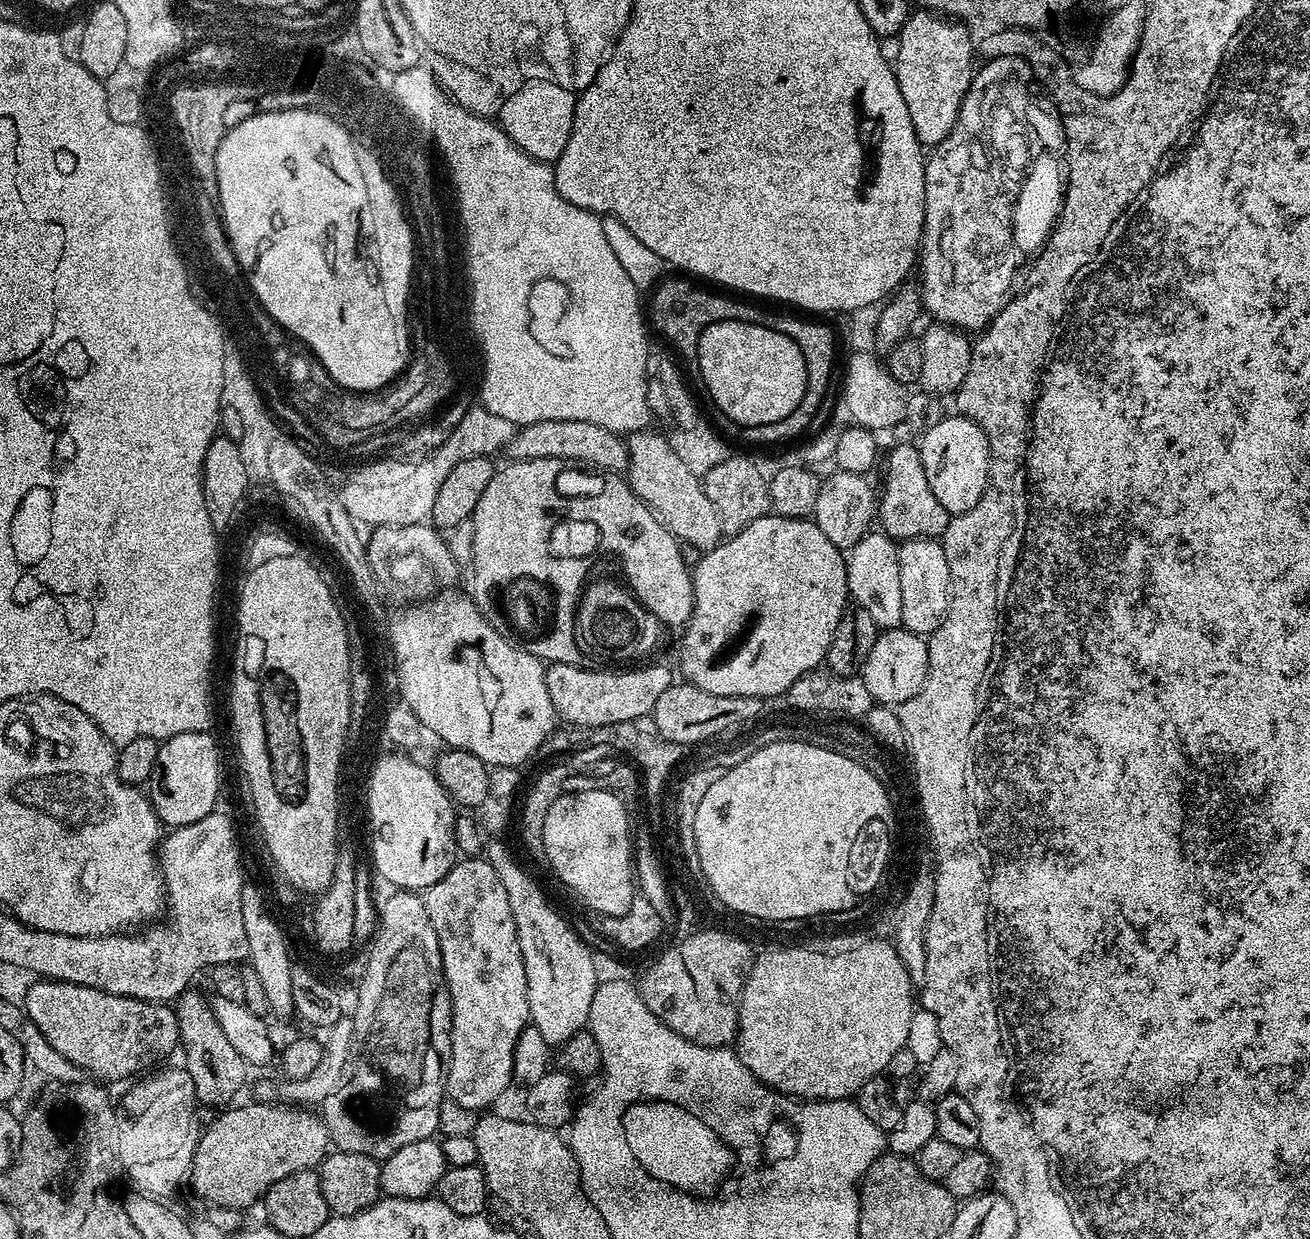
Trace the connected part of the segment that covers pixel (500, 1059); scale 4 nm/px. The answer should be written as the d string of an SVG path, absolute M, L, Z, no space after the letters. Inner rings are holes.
M464 858L453 864L440 881L430 886L423 893L426 914L430 918L430 926L434 926L434 934L440 939L440 953L444 967L444 981L448 983L448 993L452 999L452 1051L446 1064L446 1096L447 1099L459 1102L473 1110L488 1110L492 1103L513 1083L512 1067L514 1066L514 1046L529 1023L528 991L526 990L526 970L522 966L522 954L518 946L518 934L514 926L514 914L510 914L510 898L506 898L506 889L502 887L502 878L494 874L494 866L490 866L484 858Z

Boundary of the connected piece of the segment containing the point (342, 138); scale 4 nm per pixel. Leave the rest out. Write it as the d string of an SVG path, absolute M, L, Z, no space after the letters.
M311 108L282 109L277 112L257 112L255 116L238 122L222 138L216 155L217 198L219 200L220 218L224 232L232 245L233 254L241 268L247 270L246 281L257 302L273 317L289 337L300 339L319 364L331 374L343 389L354 393L371 393L391 385L400 375L396 364L403 364L396 356L396 339L392 337L392 324L388 324L388 312L384 312L384 300L368 276L364 260L360 260L360 251L356 249L356 235L364 221L364 184L360 184L360 172L356 172L356 160L352 160L352 148L348 148L349 133L339 119L325 112L313 111Z

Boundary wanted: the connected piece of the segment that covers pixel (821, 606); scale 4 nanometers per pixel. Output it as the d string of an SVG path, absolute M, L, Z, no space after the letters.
M769 514L758 518L754 522L750 522L750 526L746 526L740 532L729 535L727 539L711 548L706 553L699 557L700 561L694 564L694 571L692 572L692 616L689 617L686 627L683 629L684 641L680 644L680 668L684 671L683 679L687 683L698 686L702 690L706 690L710 694L718 694L719 696L758 696L761 698L769 698L768 696L776 696L776 698L783 697L790 686L794 686L794 682L798 682L800 676L804 676L808 672L819 669L825 663L825 656L830 648L831 640L835 637L835 631L838 630L840 619L846 613L846 609L850 604L850 597L847 588L847 566L845 564L846 556L841 549L834 546L834 542L830 542L830 538L826 538L826 534L822 534L822 530L816 525L815 519L805 518L799 520L798 518L786 518L785 516L778 516Z

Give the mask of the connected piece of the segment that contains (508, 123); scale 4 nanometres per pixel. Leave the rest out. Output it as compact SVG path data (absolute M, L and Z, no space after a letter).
M528 80L506 96L498 113L498 123L504 132L530 158L552 164L566 150L570 130L576 117L577 93L566 90L557 80Z

